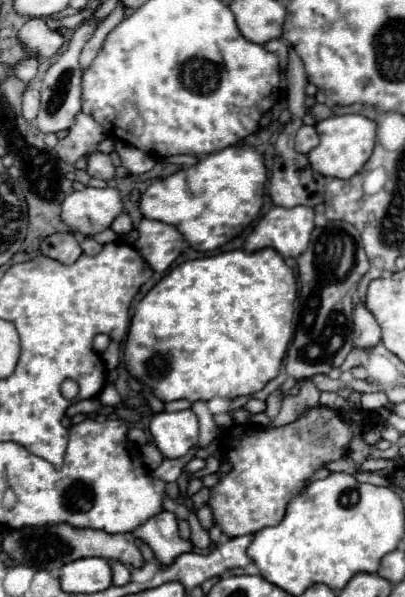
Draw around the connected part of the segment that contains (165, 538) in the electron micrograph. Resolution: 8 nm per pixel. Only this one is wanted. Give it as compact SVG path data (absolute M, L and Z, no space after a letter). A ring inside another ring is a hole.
M175 514L151 516L145 524L135 528L131 534L143 540L153 550L155 560L163 566L171 566L179 554L193 550L193 544L179 536Z

